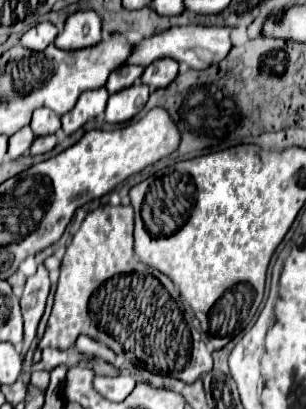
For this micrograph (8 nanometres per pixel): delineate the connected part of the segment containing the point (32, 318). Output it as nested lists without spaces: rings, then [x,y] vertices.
[[[39,264],[37,272],[27,278],[23,296],[21,296],[21,312],[23,312],[23,322],[25,322],[25,338],[23,338],[23,354],[29,350],[31,342],[35,340],[37,324],[43,316],[45,310],[45,300],[49,294],[49,272],[43,264]]]

